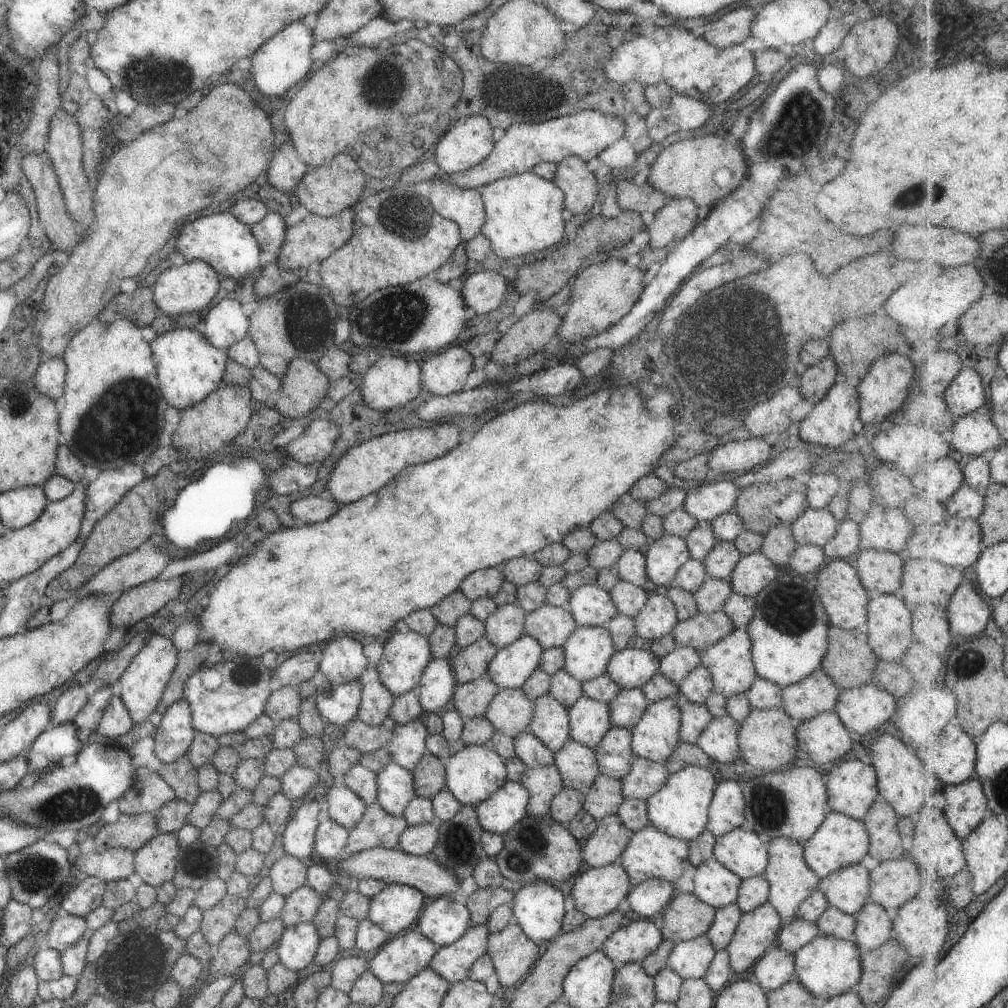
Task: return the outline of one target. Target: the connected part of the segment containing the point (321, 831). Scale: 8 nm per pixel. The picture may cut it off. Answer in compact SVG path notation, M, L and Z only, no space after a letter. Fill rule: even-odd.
M329 818L320 820L314 830L313 852L323 860L335 860L337 856L341 856L348 834L348 829Z

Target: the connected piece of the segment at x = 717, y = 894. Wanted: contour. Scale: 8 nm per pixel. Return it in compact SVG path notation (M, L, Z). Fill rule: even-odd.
M709 857L705 862L698 864L693 875L692 893L705 904L714 909L735 902L738 895L738 886L741 879L715 859Z

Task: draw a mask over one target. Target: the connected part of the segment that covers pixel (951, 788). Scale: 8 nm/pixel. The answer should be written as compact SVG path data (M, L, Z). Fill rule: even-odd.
M979 777L959 784L945 784L941 797L945 816L962 840L991 813L984 782Z

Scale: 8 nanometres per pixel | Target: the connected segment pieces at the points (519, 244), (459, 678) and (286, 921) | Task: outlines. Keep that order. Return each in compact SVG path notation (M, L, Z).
M525 171L499 177L484 184L478 191L484 206L484 223L479 233L463 243L464 253L469 260L481 262L488 254L492 258L517 258L563 242L561 210L564 208L564 194L553 181Z
M480 636L475 642L459 649L449 660L453 678L457 683L475 680L486 672L487 663L496 652L496 646L493 646L484 636Z
M303 884L285 897L278 919L284 927L309 922L319 906L320 899L319 893Z

